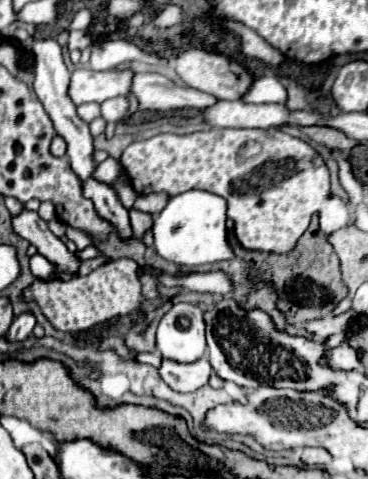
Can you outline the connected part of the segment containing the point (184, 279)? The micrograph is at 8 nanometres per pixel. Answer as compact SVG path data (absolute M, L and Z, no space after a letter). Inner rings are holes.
M205 272L205 274L187 274L187 276L171 276L171 274L161 274L157 278L165 286L185 286L195 292L211 292L215 296L227 296L233 294L235 286L233 280L225 272Z

